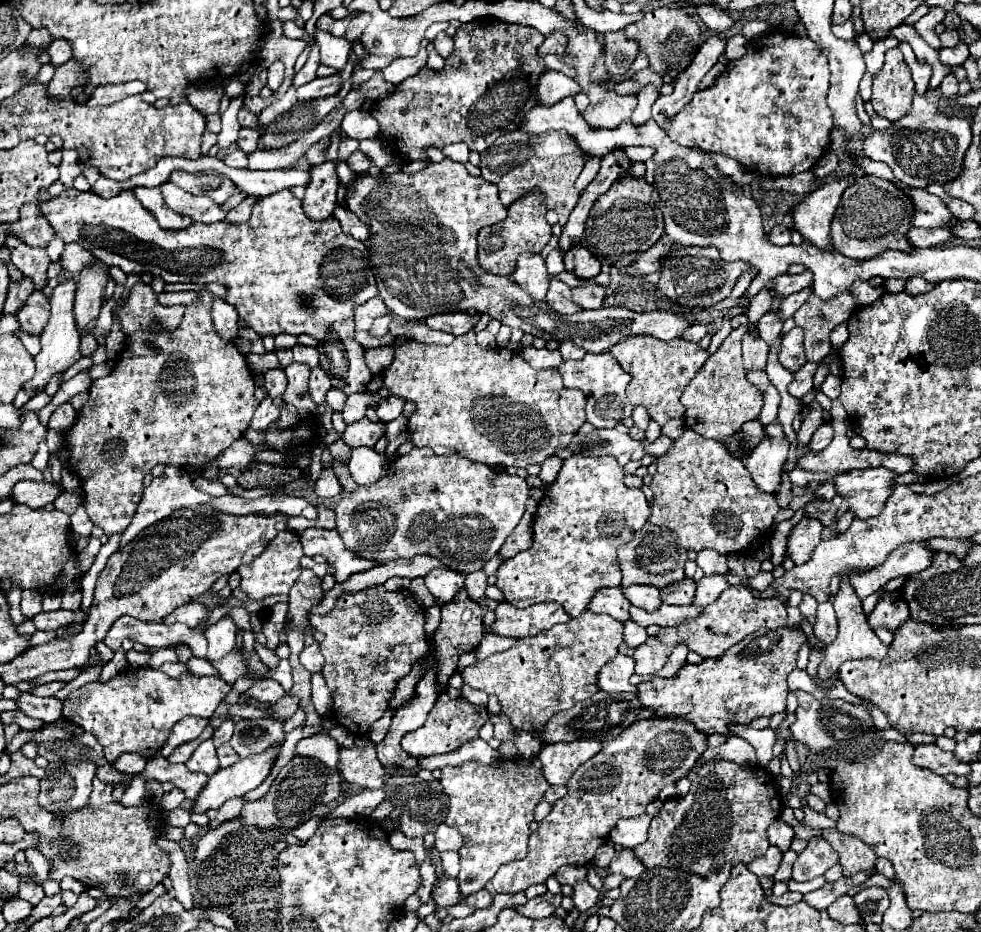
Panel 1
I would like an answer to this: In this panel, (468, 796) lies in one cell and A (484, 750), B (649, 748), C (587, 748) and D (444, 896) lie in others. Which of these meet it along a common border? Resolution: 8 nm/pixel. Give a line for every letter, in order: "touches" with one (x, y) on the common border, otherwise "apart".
A: touches (469, 762)
B: touches (515, 859)
C: touches (541, 771)
D: touches (458, 888)

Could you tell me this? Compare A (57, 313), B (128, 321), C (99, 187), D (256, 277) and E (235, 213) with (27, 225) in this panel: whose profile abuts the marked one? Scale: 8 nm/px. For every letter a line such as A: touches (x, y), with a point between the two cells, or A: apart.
A: apart
B: apart
C: apart
D: touches (46, 219)
E: apart

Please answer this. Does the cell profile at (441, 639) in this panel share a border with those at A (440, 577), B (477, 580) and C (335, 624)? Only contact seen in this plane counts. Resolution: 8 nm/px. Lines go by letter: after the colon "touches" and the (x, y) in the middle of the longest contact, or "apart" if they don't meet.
A: touches (452, 598)
B: touches (469, 597)
C: touches (408, 672)

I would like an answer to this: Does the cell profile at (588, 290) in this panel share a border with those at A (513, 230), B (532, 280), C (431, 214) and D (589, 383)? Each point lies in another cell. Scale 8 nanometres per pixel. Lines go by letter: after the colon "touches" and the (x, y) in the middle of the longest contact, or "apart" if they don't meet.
A: apart
B: apart
C: touches (591, 309)
D: apart

